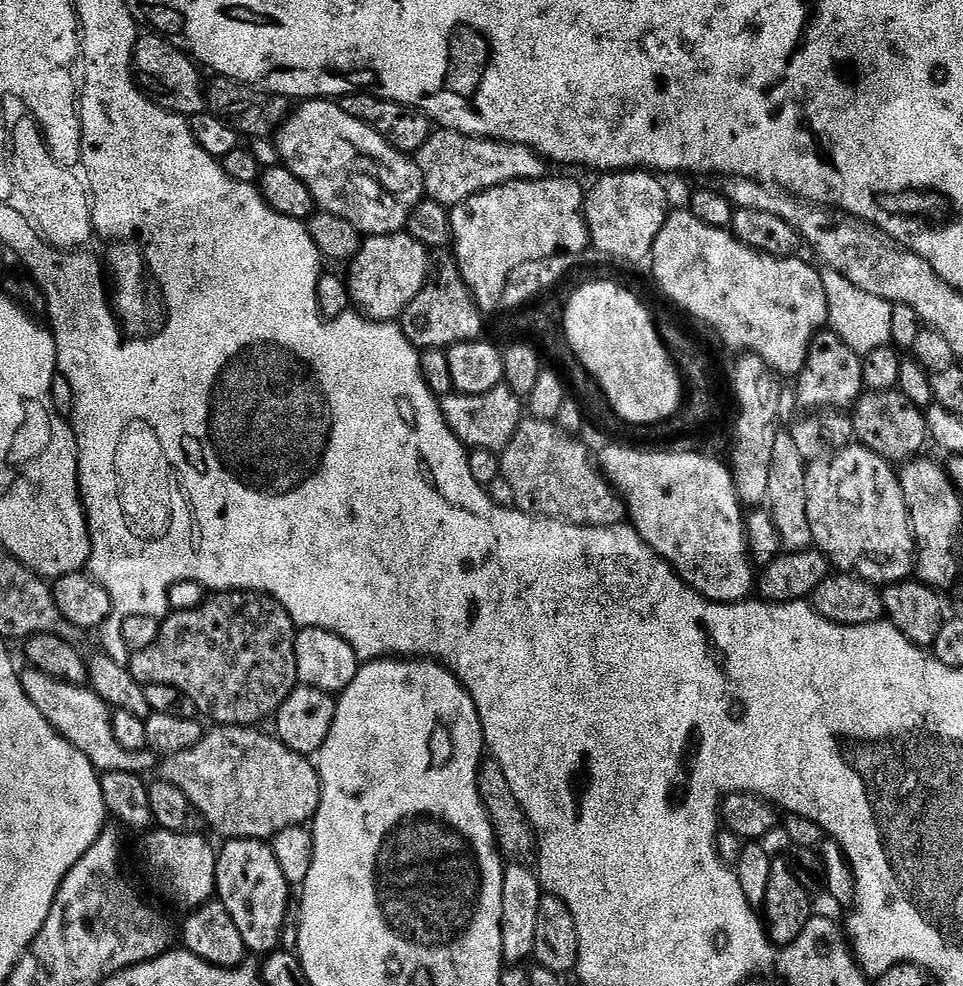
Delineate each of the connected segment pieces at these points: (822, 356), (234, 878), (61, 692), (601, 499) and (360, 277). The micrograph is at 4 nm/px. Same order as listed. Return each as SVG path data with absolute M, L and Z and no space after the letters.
M831 330L817 332L810 342L804 369L800 371L796 384L796 400L804 410L848 410L855 405L865 391L862 378L864 365L861 353L850 350L842 338Z
M229 840L223 841L224 849L219 849L216 857L216 896L226 906L230 918L234 918L234 926L238 926L238 934L242 934L242 942L246 942L249 953L267 954L280 948L282 922L288 913L290 885L286 874L282 874L282 866L278 866L278 858L274 858L271 843L263 840Z
M28 666L20 672L22 690L26 690L26 698L42 710L42 718L50 722L52 729L62 738L66 738L92 763L97 772L103 774L122 770L123 772L138 772L148 774L148 771L158 764L157 753L151 750L139 752L138 750L126 750L114 738L114 726L112 725L113 709L91 687L78 684L68 684L65 680L55 680L47 676L45 672Z
M533 418L521 419L518 430L514 434L514 438L500 452L500 475L504 476L507 482L510 482L511 489L514 490L514 498L516 499L515 507L519 509L519 511L529 513L533 516L539 516L541 518L564 520L568 524L580 524L583 528L613 528L615 524L625 523L626 505L624 503L624 497L621 496L611 484L609 484L607 476L600 471L593 453L592 456L588 453L587 446L580 441L580 438L564 432L555 423L548 423Z
M392 232L389 236L368 236L361 243L358 254L347 265L346 279L353 305L369 320L399 321L406 306L414 302L414 294L422 290L428 277L429 263L429 249L404 232Z

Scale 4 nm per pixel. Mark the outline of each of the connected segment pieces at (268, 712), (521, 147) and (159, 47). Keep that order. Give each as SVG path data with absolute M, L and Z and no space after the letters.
M217 592L209 595L204 603L199 604L197 608L172 612L165 616L159 628L160 633L157 634L156 641L153 644L145 643L139 652L131 653L130 659L132 661L127 661L126 664L128 671L131 672L133 678L139 684L145 686L149 684L165 684L166 686L176 687L182 694L188 694L194 700L197 713L201 717L209 716L213 720L211 722L213 725L227 726L229 728L246 728L263 725L260 723L267 716L268 719L275 717L277 710L282 706L282 702L286 702L288 695L298 687L296 679L298 666L296 665L296 655L294 654L298 628L297 625L292 623L292 616L289 612L272 596L266 596L262 592Z
M447 130L433 131L414 159L424 179L427 199L449 206L515 180L545 179L550 172L549 161L525 144L508 144L504 140L486 140Z
M159 34L141 35L132 55L132 71L141 92L167 112L191 118L205 111L206 80L200 77L197 61L185 49Z

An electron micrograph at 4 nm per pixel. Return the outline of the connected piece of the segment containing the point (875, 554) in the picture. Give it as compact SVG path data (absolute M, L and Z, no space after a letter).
M849 446L826 460L808 465L806 514L810 517L810 530L815 547L835 567L837 564L841 573L869 580L877 586L899 584L913 575L916 566L916 539L912 536L912 523L908 517L900 477L889 461L868 448Z

